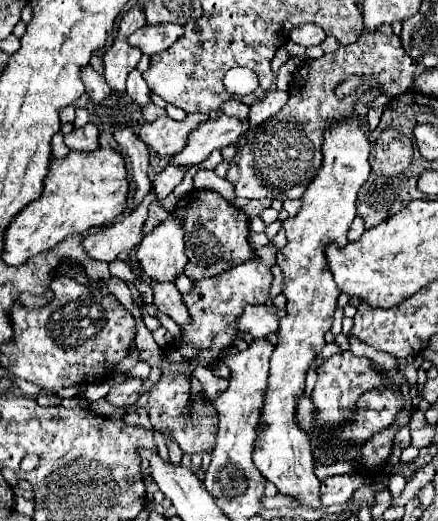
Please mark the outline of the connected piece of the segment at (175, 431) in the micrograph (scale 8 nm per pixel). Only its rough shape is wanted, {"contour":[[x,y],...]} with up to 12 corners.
{"contour":[[277,248],[197,280],[163,350],[149,420],[185,454],[219,422],[193,368],[215,366],[247,304],[265,304]]}

